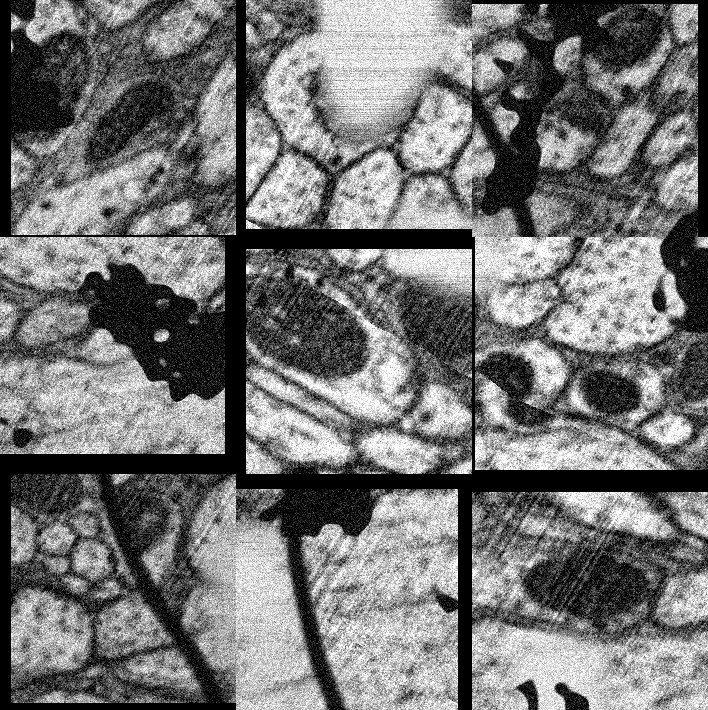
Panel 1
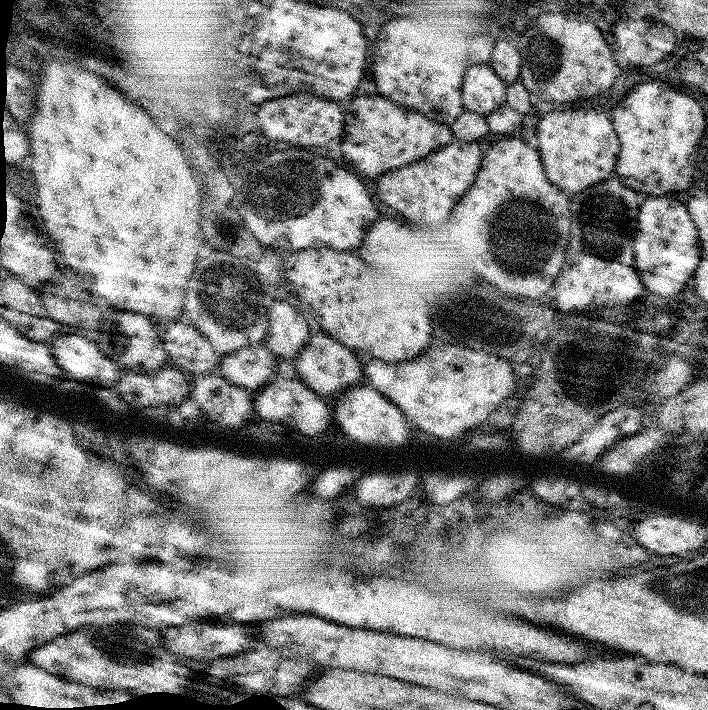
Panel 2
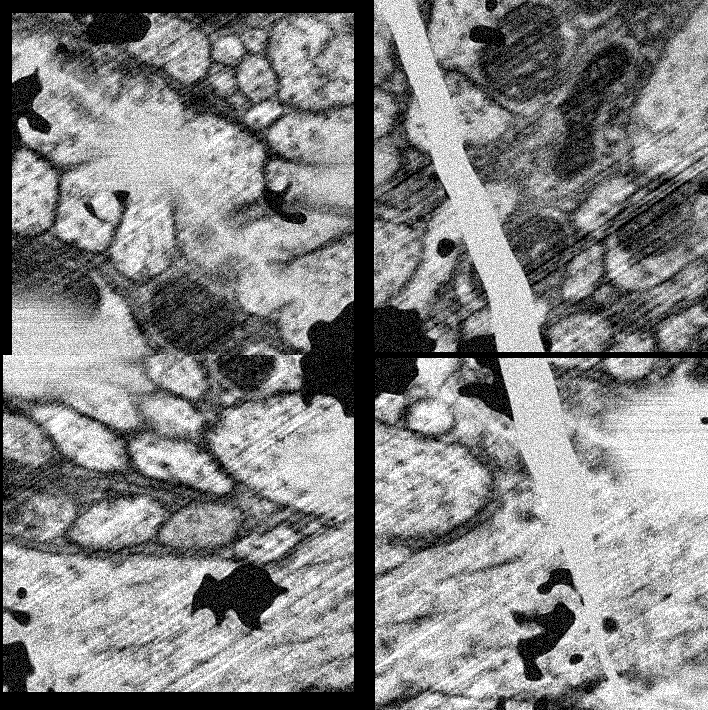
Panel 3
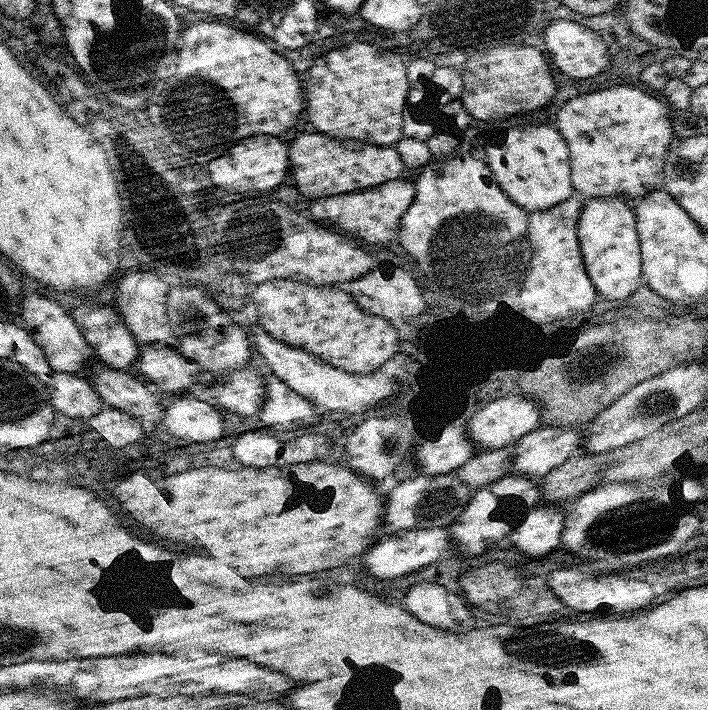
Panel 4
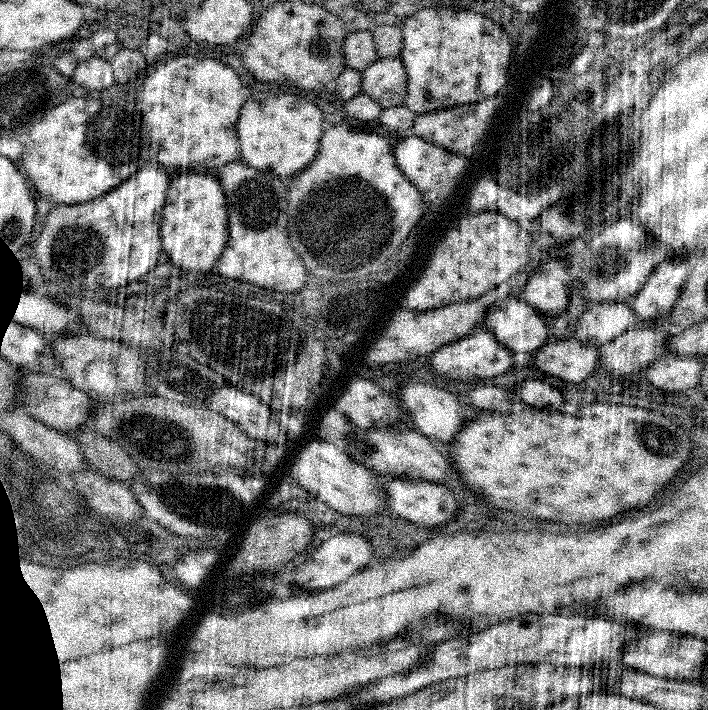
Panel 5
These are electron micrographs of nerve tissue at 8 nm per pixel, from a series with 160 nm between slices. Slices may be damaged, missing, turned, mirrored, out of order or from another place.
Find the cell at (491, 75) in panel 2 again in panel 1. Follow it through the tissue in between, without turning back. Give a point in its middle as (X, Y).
(92, 559)

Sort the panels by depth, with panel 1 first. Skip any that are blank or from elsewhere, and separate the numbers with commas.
1, 3, 4, 5, 2

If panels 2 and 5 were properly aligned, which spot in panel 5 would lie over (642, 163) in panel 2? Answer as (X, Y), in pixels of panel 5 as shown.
(211, 148)

